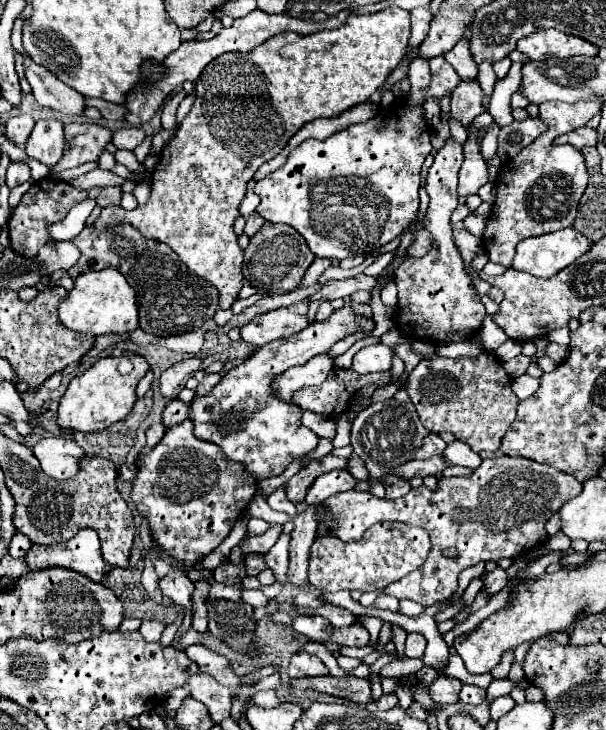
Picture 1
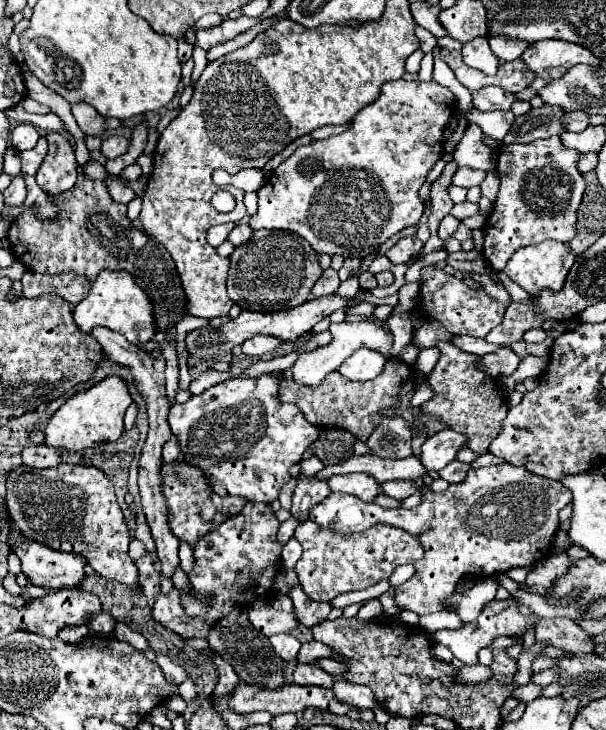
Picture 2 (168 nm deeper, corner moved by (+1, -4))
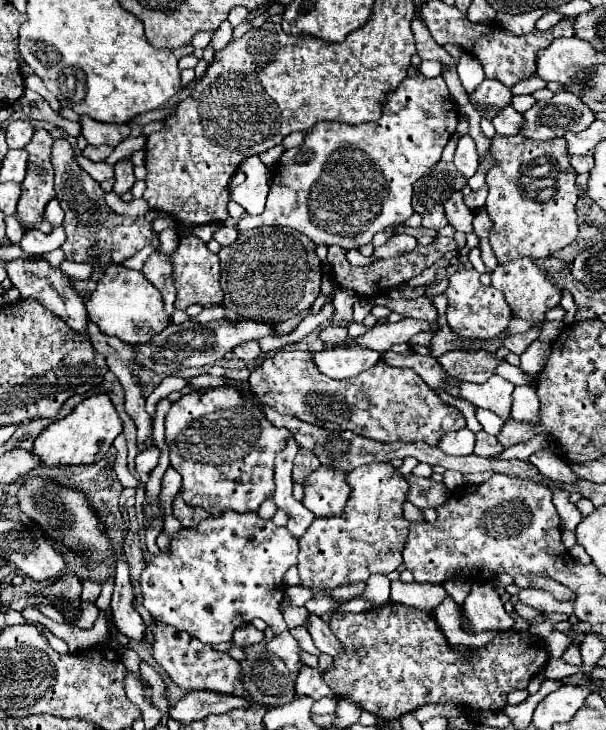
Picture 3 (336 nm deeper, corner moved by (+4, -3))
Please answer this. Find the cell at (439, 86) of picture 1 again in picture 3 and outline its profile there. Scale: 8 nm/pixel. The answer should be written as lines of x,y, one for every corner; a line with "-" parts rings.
424,75
404,79
398,89
386,93
382,103
382,115
378,121
360,125
320,123
306,135
306,143
294,149
286,149
274,165
272,185
262,215
244,215
238,221
238,229
256,229
262,225
292,227
316,245
338,245
342,249
360,249
368,245
372,237
388,227
400,227
412,217
412,191
414,183
440,161
440,153
448,139
456,133
458,110
455,107
444,79
428,79

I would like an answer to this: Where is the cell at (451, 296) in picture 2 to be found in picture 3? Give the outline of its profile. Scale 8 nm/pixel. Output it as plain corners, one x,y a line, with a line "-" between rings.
464,269
460,273
454,273
450,277
450,285
444,291
444,295
448,299
448,311
446,311
448,325
460,337
474,337
474,339
496,337
508,327
508,323
512,319
512,311
510,311
508,303
504,301
504,293
500,293
492,285
488,285
488,287
482,285
480,273
474,269

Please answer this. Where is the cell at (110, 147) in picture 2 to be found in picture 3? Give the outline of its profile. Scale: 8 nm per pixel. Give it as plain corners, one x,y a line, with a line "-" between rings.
88,145
82,153
84,153
90,161
104,161
112,151
114,151
114,147
110,147
110,145
100,145
100,147

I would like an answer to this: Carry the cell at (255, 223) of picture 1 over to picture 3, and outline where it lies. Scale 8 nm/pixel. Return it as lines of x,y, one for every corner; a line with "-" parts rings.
224,225
220,229
216,229
214,233
214,239
220,243
220,245
232,245
238,237
238,229
234,225

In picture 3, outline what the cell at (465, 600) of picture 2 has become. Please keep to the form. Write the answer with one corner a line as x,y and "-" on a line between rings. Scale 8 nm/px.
394,581
390,589
390,601
400,603
406,607
414,607
426,613
432,613
442,599
446,597
442,585
430,585
430,583
402,583

